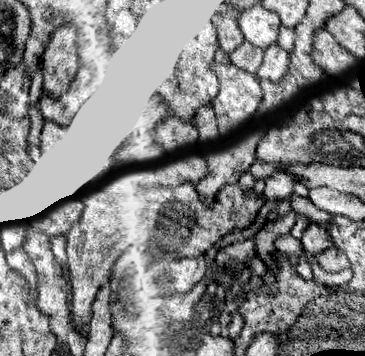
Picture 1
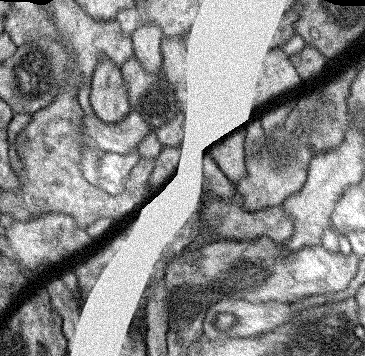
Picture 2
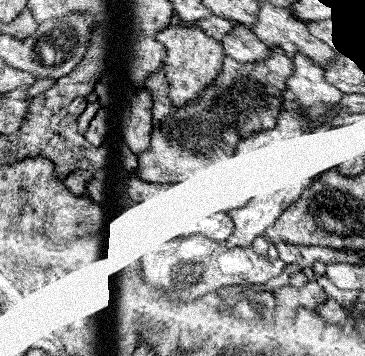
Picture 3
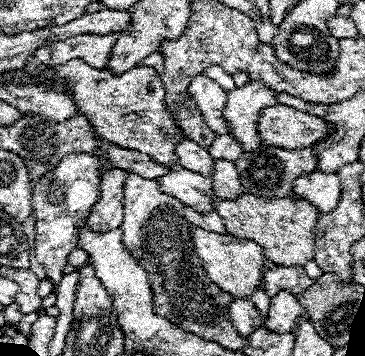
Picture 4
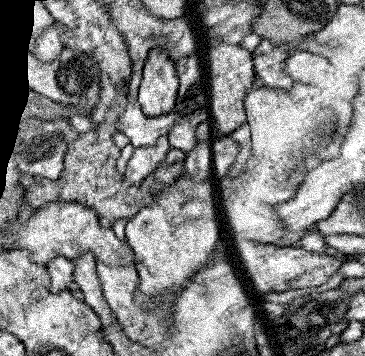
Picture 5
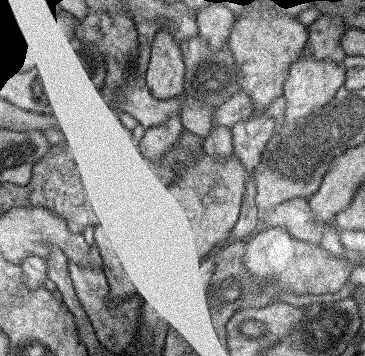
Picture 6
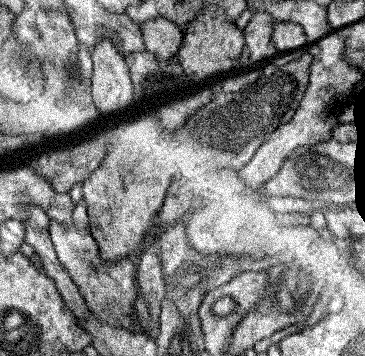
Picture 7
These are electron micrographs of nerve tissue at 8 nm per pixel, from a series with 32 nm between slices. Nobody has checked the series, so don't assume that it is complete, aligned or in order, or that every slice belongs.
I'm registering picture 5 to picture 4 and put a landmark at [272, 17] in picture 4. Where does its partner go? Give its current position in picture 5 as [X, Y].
[63, 118]

